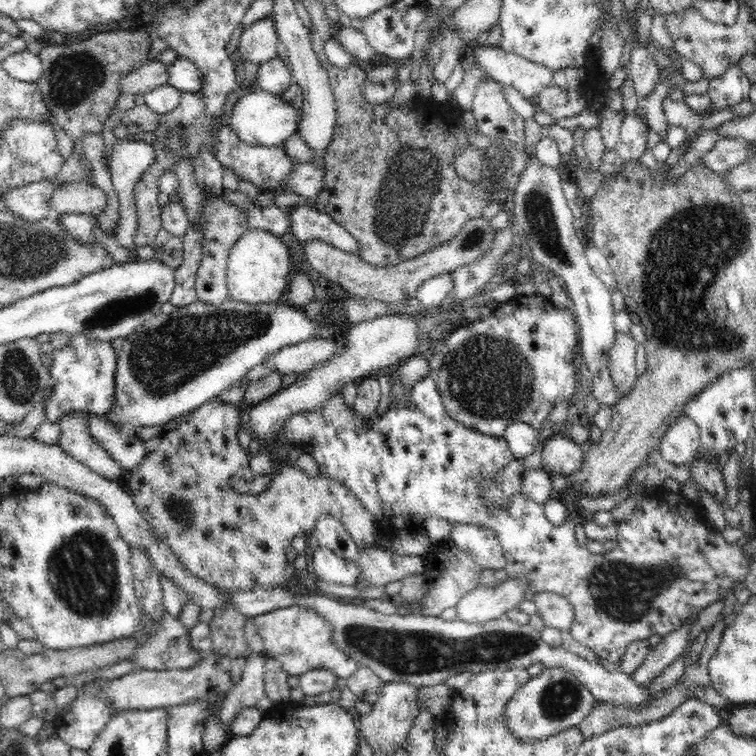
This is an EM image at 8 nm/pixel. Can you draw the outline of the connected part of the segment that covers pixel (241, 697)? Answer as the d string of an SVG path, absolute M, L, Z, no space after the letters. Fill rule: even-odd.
M248 653L245 658L246 666L242 679L229 690L219 713L221 724L227 730L227 734L230 732L232 720L238 718L238 712L242 712L242 708L258 708L266 715L276 705L266 695L264 687L265 663L269 657Z

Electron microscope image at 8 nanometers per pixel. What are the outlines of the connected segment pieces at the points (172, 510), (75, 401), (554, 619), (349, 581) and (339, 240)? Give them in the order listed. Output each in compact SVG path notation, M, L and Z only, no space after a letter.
M210 399L208 402L201 404L195 411L190 412L188 415L188 420L182 422L182 424L172 424L170 427L164 429L163 434L160 436L160 445L156 450L150 452L144 460L137 464L133 469L131 469L130 478L124 483L126 490L132 495L134 504L138 507L138 510L144 515L150 529L154 534L158 535L164 543L166 543L172 550L173 553L180 559L180 562L198 578L208 582L212 586L216 587L216 591L224 593L226 595L231 595L231 592L236 591L247 591L252 589L254 586L265 586L266 588L294 588L298 590L301 586L305 586L308 581L311 579L306 571L302 574L296 572L296 568L293 563L288 563L286 559L287 549L291 547L292 539L295 536L302 534L309 535L310 531L314 528L316 521L322 514L328 513L332 516L338 518L342 521L342 524L345 525L345 529L350 533L350 536L356 541L359 550L363 548L372 548L376 546L375 536L378 535L376 530L376 519L374 516L369 514L368 510L362 506L362 503L356 498L356 495L353 492L350 492L341 482L337 480L332 480L326 476L318 474L316 476L308 476L304 472L301 466L295 464L295 462L290 463L287 461L280 461L277 466L277 471L271 477L270 483L266 491L261 493L246 494L246 493L236 493L233 489L230 488L228 483L229 478L233 476L238 476L238 478L243 478L248 482L256 482L256 476L252 473L250 469L250 461L248 450L242 448L238 442L238 428L242 423L242 418L240 413L243 408L239 404L226 403L222 400Z
M71 335L66 346L53 350L51 358L49 373L52 392L44 403L46 421L59 422L70 410L104 415L115 405L113 390L117 353L108 341L92 339L86 335Z
M542 592L532 598L544 625L559 631L570 631L574 620L574 609L570 601L556 593Z
M324 547L314 549L312 564L320 581L352 586L357 583L360 567L357 561L344 560Z
M292 206L285 210L290 213L290 230L300 244L319 239L327 244L332 244L332 246L343 252L354 254L360 258L360 243L346 229L340 227L340 225L336 225L328 214L322 214L310 206Z

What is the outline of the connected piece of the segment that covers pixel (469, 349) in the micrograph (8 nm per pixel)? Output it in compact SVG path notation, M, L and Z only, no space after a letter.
M518 294L509 302L499 304L491 315L481 319L471 316L443 337L446 352L442 365L436 370L436 385L448 415L468 428L498 438L503 438L505 428L514 422L524 422L540 430L558 402L570 404L574 400L574 356L580 336L571 308L558 309L539 294Z

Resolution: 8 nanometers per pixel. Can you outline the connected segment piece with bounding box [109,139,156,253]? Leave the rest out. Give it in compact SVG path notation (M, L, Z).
M116 139L110 156L109 172L112 174L112 183L120 200L120 219L117 222L118 234L116 234L116 240L118 240L120 246L132 253L137 248L134 241L137 228L137 207L135 204L134 187L140 181L140 176L154 162L155 148L156 145L148 144L141 140Z

